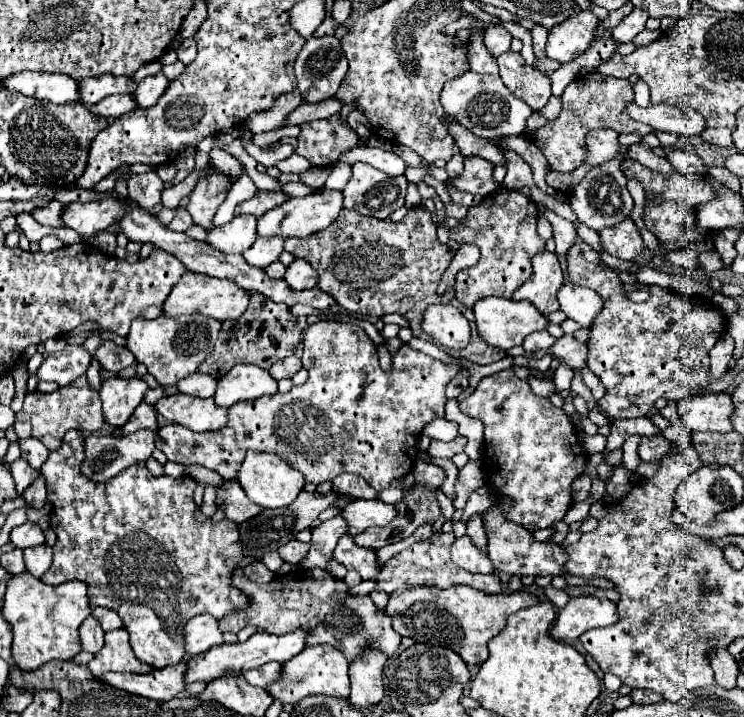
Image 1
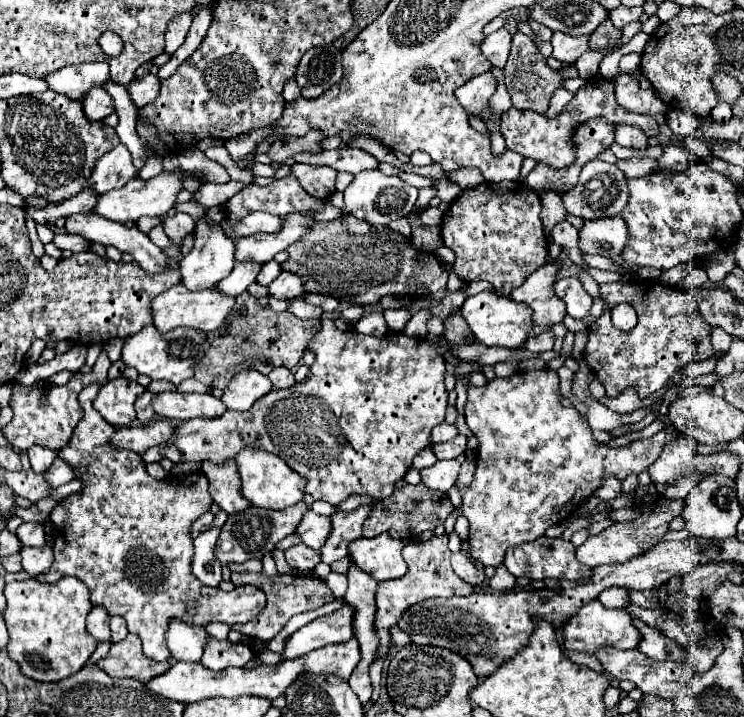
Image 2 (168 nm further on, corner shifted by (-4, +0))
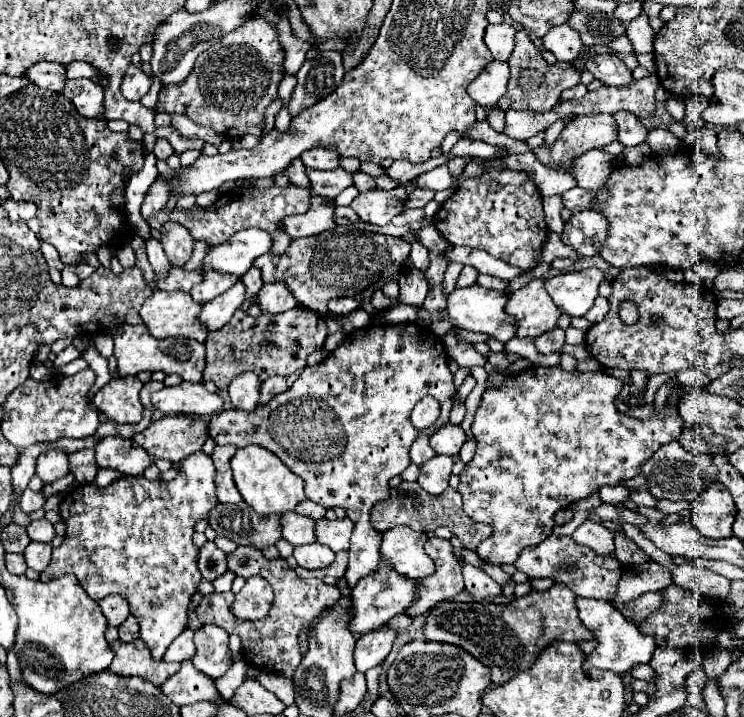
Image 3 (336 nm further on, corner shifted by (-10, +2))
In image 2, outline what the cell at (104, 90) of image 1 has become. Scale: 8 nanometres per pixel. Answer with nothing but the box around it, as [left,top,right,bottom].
[46,63,110,99]

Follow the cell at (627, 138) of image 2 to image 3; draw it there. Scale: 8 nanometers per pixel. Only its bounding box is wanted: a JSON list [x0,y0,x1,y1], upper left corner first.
[612,111,648,145]

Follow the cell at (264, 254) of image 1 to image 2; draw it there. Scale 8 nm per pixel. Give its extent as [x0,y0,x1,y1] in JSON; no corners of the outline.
[218,261,262,297]

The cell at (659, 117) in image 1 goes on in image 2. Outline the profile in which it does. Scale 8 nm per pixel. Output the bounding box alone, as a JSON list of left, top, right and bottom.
[614,73,666,115]

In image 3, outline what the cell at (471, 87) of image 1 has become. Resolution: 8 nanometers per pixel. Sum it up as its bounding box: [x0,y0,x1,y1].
[468,61,510,107]

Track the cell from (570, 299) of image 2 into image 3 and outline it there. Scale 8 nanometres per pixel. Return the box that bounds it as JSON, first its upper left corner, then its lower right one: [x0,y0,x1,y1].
[544,267,604,317]

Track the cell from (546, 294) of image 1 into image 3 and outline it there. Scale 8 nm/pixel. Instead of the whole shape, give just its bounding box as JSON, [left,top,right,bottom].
[506,279,560,337]

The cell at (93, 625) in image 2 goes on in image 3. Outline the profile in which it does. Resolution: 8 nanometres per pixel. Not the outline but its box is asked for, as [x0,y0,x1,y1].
[98,595,130,627]

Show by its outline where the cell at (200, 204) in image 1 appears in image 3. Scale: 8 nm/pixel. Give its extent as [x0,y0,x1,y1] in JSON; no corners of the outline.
[190,271,240,303]

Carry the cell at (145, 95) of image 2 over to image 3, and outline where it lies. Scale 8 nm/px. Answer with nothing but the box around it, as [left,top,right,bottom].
[120,65,152,101]

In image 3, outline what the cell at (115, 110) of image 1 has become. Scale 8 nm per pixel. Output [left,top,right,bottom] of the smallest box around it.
[62,79,104,119]

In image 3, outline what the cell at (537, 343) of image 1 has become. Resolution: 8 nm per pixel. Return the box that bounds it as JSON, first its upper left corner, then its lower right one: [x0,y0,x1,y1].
[534,329,564,355]

